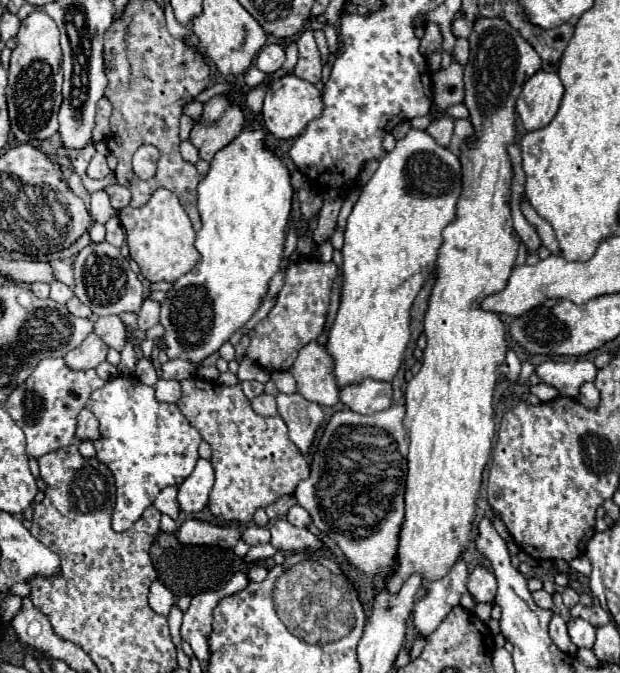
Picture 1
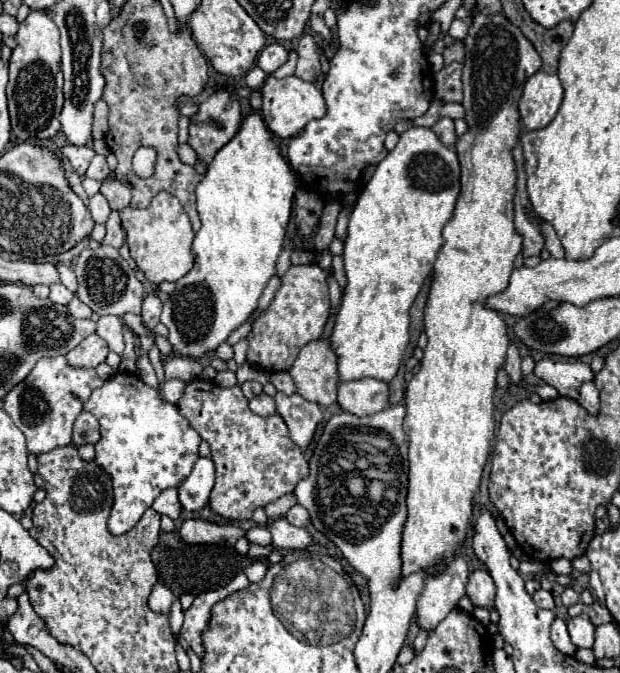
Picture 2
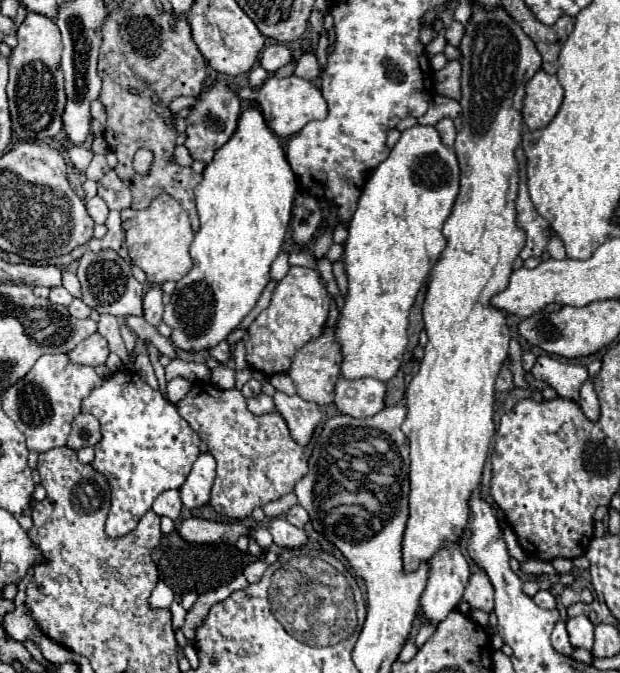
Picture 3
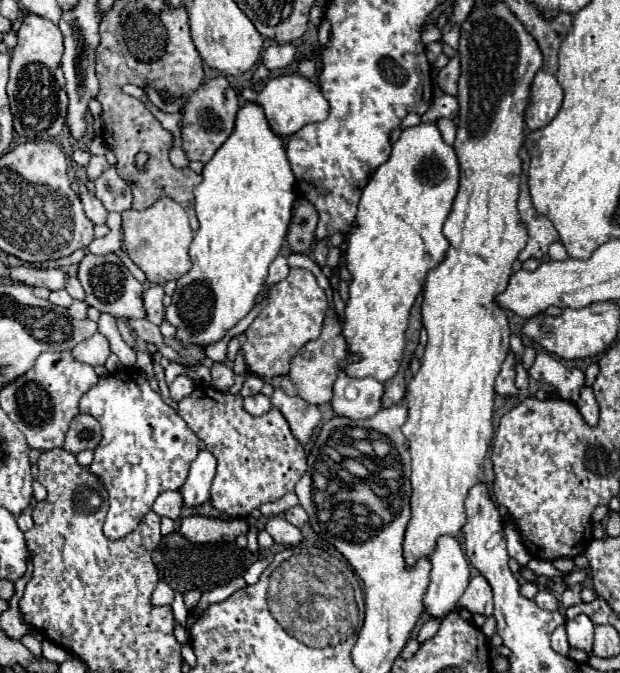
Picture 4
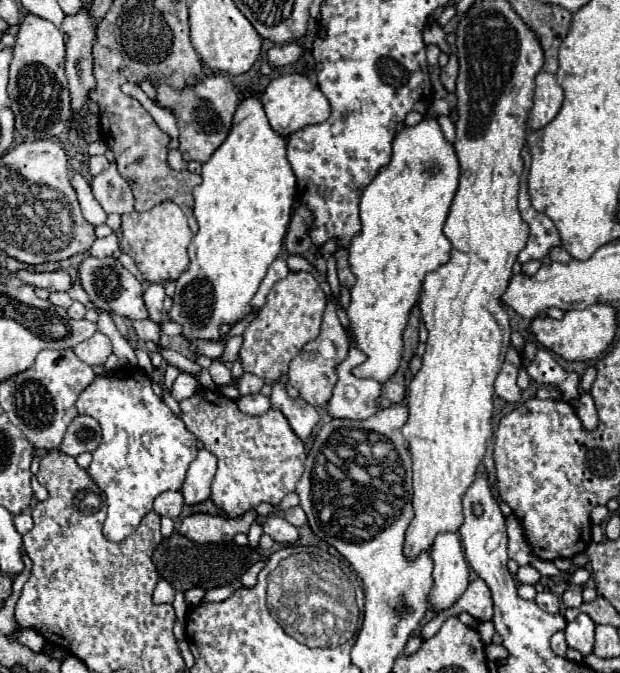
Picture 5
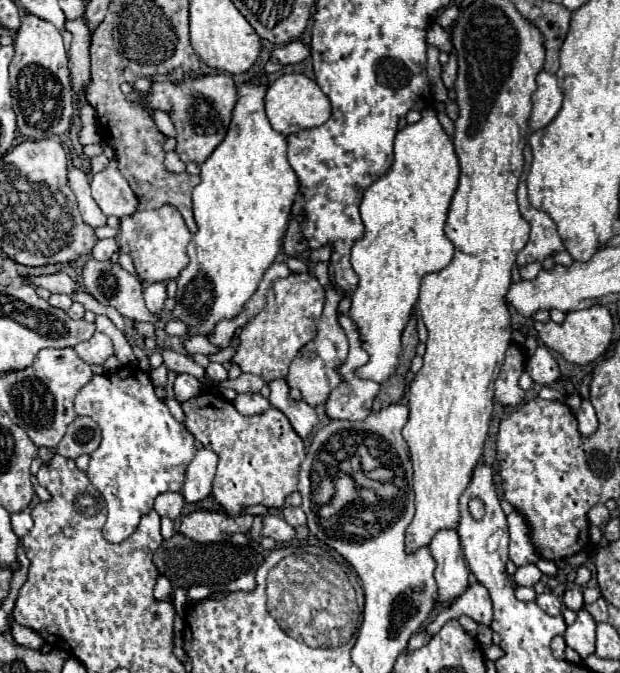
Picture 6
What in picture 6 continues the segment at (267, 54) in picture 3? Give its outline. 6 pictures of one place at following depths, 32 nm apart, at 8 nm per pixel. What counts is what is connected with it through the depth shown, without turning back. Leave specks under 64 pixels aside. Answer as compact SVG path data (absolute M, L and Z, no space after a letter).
M292 40L292 42L276 48L272 52L272 56L278 58L282 64L300 64L310 56L310 46L300 40Z

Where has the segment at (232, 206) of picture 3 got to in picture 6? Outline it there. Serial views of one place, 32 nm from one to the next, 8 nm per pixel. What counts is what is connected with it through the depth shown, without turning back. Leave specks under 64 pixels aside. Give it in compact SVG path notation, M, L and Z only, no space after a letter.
M266 74L254 76L238 88L238 100L232 112L232 122L228 126L226 138L210 154L210 158L200 166L200 184L192 192L194 220L198 232L188 244L190 264L178 276L176 308L172 314L188 324L188 334L208 334L216 322L224 318L234 318L244 304L256 292L264 272L274 262L282 236L290 220L290 208L298 192L298 178L286 158L286 138L276 132L264 112L264 96L268 90Z

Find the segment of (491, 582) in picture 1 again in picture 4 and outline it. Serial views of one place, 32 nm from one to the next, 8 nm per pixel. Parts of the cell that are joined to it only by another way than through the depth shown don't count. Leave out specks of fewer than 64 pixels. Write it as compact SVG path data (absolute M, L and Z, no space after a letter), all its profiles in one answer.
M476 576L470 580L466 592L462 594L452 612L460 610L468 610L470 614L492 616L492 588L484 576Z

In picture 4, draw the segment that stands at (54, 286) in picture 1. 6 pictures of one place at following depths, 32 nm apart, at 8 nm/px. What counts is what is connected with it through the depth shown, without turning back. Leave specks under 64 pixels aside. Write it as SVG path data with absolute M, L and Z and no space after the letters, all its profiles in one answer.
M54 290L54 292L50 292L50 298L48 298L52 304L56 304L56 306L64 306L64 308L68 308L70 304L72 304L72 298L68 296L68 292L66 290Z

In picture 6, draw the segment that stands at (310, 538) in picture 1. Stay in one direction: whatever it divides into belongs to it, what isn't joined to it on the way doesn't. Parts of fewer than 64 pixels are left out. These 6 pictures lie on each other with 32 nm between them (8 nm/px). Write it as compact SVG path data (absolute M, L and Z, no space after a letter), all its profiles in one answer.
M266 514L264 516L264 530L262 536L274 538L276 542L288 542L294 538L294 528L284 522L278 514Z

